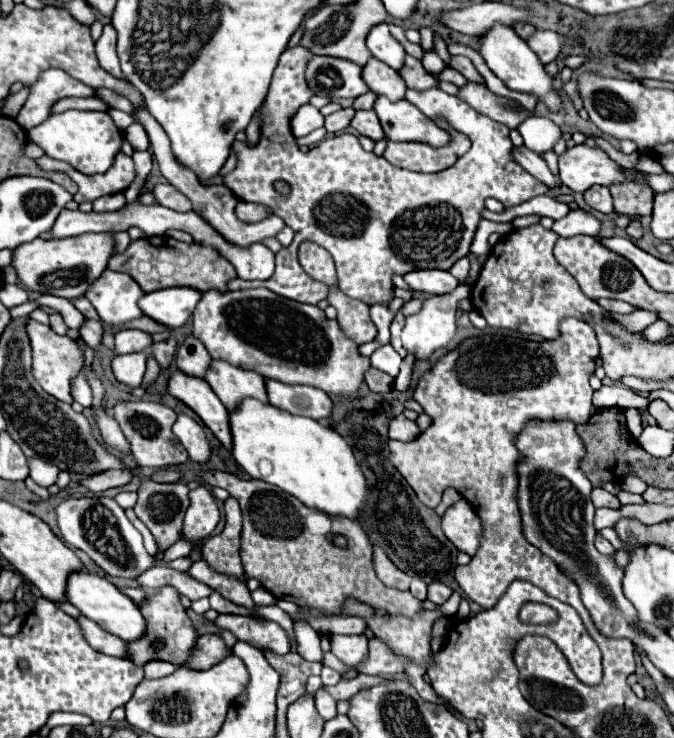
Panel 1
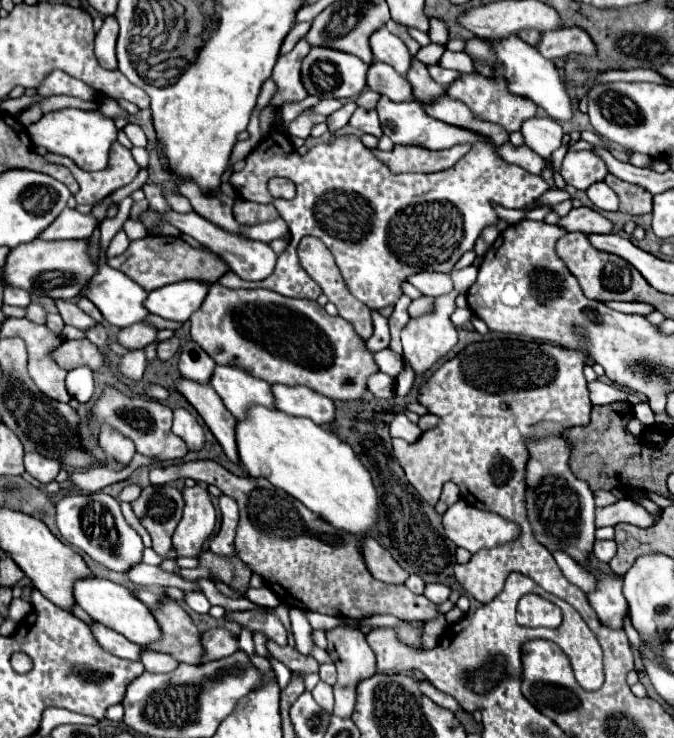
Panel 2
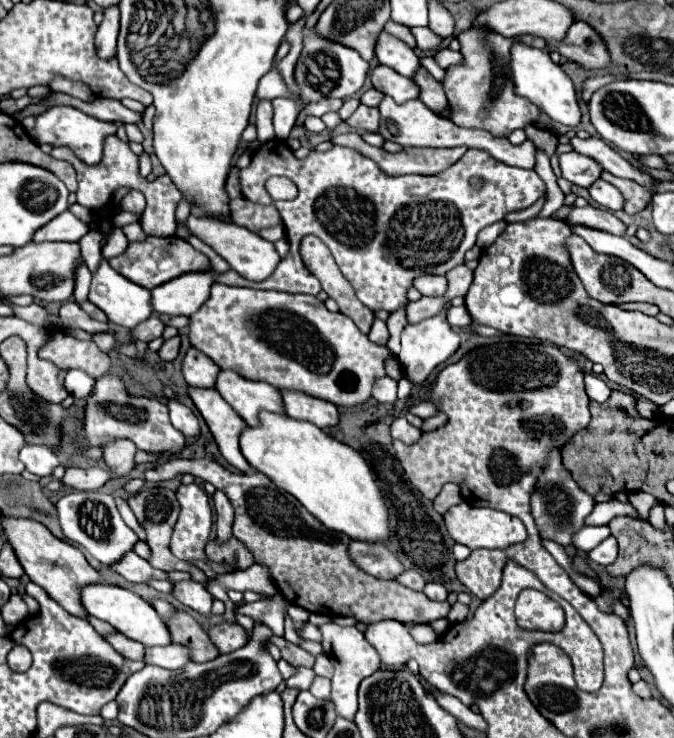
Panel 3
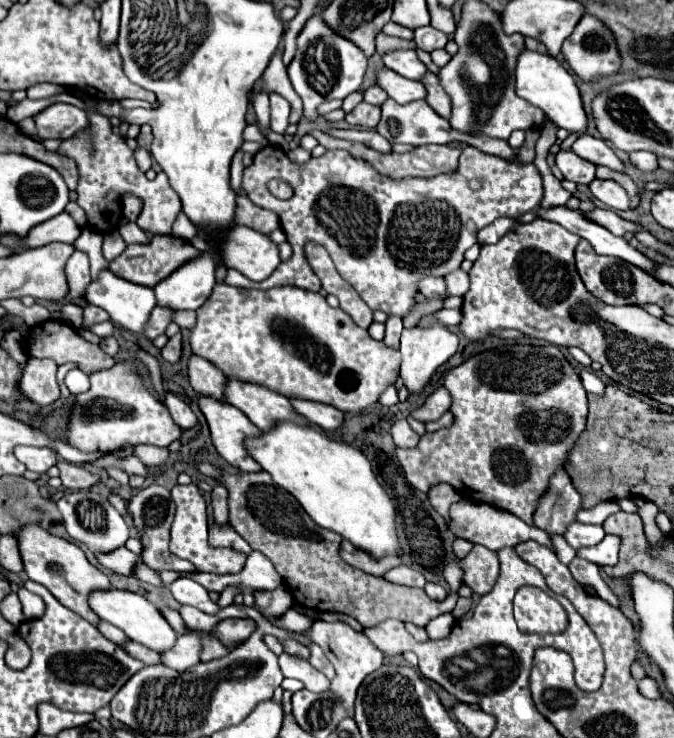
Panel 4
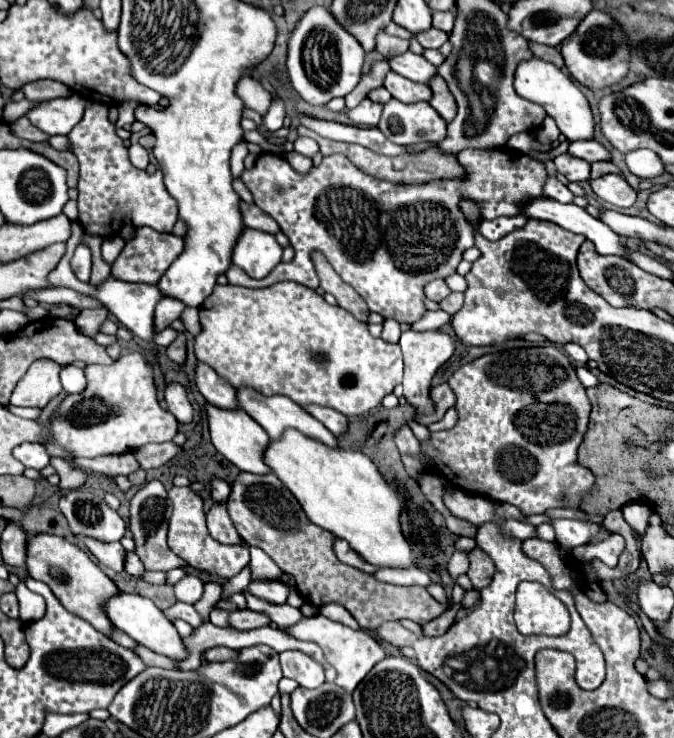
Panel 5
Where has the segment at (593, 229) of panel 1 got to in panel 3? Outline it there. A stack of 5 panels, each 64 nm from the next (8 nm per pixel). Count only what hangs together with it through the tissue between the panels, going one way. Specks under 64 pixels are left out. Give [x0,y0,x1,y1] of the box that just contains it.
[566,206,626,234]

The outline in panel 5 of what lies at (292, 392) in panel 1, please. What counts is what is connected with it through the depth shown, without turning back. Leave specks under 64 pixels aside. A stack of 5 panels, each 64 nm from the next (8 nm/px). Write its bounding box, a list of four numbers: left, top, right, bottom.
[302,404,348,436]

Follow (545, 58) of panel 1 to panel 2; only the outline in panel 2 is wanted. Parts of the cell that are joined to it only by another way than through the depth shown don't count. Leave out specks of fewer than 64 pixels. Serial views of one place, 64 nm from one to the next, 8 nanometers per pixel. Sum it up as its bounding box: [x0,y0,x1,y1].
[536,28,596,60]

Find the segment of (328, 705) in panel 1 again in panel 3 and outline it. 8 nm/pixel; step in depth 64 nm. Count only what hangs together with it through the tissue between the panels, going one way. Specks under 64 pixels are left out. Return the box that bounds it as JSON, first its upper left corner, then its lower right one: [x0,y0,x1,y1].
[310,676,330,700]

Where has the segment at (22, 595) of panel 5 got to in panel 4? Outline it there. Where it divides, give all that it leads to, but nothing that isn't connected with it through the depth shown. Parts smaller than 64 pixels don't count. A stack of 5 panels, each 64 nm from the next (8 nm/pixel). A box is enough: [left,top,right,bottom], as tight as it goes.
[18,588,44,620]

